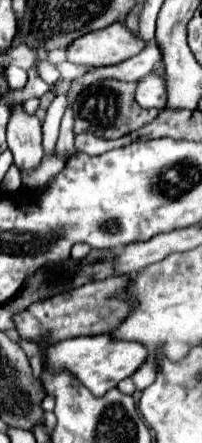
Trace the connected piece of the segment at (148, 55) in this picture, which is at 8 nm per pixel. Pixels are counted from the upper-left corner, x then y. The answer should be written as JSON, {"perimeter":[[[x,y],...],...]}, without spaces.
{"perimeter":[[[146,42],[144,50],[140,54],[136,54],[134,58],[114,64],[114,66],[106,66],[106,68],[96,68],[92,74],[88,74],[86,84],[92,84],[96,80],[102,78],[118,78],[118,80],[140,80],[142,76],[146,76],[148,72],[154,70],[156,64],[162,62],[162,52],[158,50],[156,42]]]}

